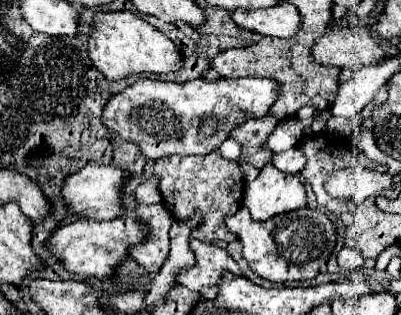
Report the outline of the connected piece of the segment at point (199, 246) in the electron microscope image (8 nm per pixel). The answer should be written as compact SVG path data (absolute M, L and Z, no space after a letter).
M195 238L189 240L189 248L195 254L195 266L181 270L177 274L177 282L199 292L203 298L215 298L217 282L225 270L241 274L237 262L225 250Z

